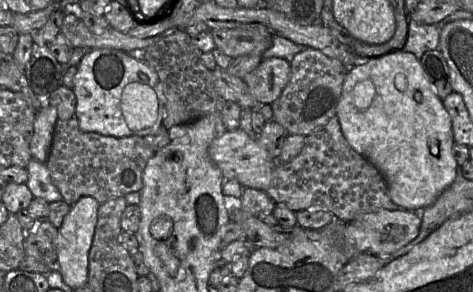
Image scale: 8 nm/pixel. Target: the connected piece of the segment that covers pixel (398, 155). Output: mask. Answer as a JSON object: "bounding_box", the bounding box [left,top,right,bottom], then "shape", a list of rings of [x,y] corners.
{"bounding_box":[336,52,457,212],"shape":[[[397,52],[354,66],[346,75],[342,93],[336,108],[341,130],[349,145],[359,154],[371,162],[382,174],[391,200],[399,207],[408,211],[419,212],[430,206],[438,196],[447,189],[456,178],[457,161],[452,148],[455,143],[451,127],[451,118],[445,109],[442,100],[431,86],[420,60],[410,52]]]}

